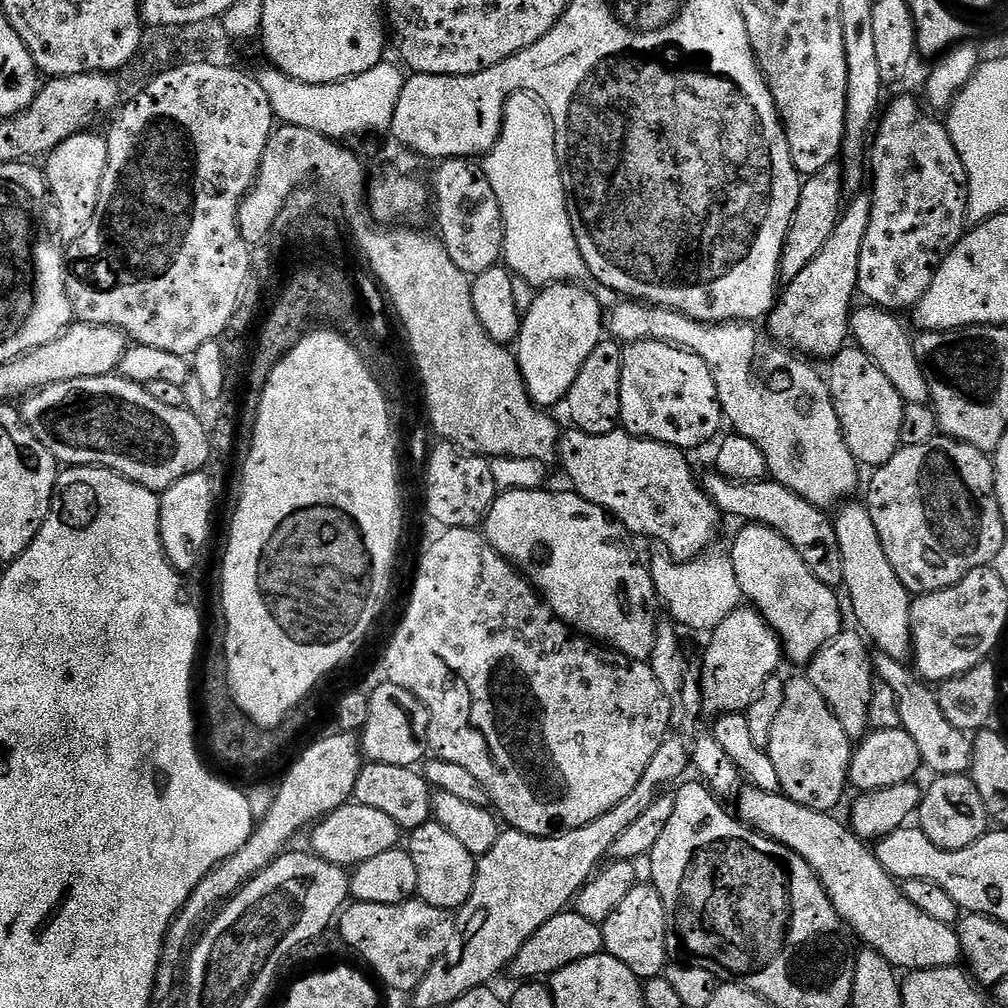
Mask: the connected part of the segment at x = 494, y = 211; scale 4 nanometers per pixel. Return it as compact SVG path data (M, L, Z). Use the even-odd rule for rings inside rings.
M445 160L437 163L435 168L430 188L434 193L434 208L436 204L436 224L440 227L438 235L446 246L446 254L450 254L450 262L470 278L497 267L504 255L504 223L498 194L494 194L494 186L490 186L483 167L472 160Z

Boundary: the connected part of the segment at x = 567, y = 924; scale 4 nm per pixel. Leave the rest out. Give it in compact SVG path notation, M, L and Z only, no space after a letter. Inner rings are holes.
M574 910L559 912L546 926L542 926L518 950L518 954L510 965L510 972L517 976L520 982L536 982L541 978L550 978L566 966L578 962L582 958L598 956L604 952L604 929L599 924L582 918Z

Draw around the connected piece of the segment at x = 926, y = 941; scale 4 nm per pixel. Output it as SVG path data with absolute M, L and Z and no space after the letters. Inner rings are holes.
M741 787L734 803L739 819L747 827L794 850L812 867L841 921L852 927L851 935L856 935L863 947L882 954L893 968L905 973L961 963L956 928L922 914L918 906L910 903L901 885L880 865L875 851L858 839L843 819L835 820L835 815L807 808L779 791L767 792L764 788Z

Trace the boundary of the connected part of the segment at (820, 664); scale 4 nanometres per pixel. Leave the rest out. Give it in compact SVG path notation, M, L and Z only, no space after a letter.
M842 630L829 644L819 648L815 656L812 657L812 661L806 665L806 675L810 682L814 682L818 694L822 694L822 698L826 698L826 706L830 706L834 718L838 718L838 722L842 722L842 730L846 730L846 734L854 742L859 742L869 731L868 707L874 683L874 656L870 651L869 641L859 631L851 631Z

